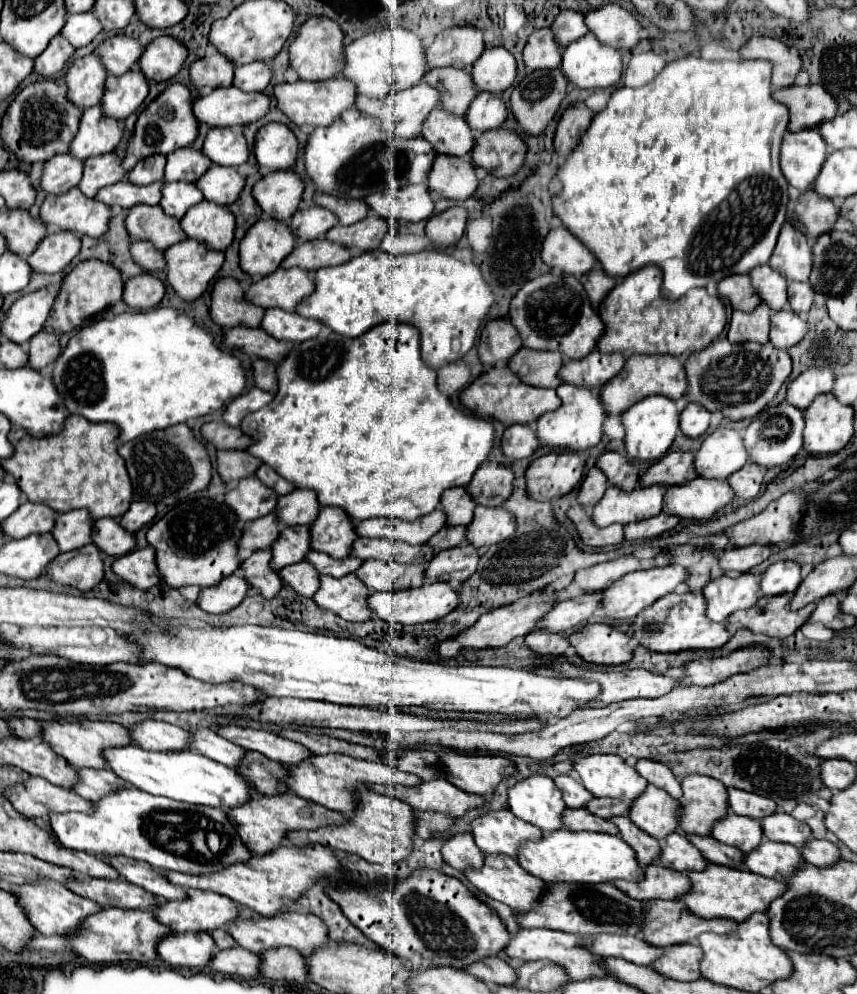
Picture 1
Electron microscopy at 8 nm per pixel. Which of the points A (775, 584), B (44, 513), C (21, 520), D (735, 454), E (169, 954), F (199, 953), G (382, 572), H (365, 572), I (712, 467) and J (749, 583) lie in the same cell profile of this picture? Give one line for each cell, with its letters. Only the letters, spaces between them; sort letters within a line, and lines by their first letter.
A
B C
D I
E F
G H
J

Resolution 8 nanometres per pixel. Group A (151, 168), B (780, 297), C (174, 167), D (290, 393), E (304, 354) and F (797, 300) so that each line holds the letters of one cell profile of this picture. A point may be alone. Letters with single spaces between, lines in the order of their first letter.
A
B
C
D E
F

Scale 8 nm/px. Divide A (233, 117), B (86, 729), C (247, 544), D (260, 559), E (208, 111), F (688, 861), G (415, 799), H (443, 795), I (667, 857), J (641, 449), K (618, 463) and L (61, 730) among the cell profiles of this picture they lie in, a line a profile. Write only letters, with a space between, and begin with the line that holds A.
A E
B L
C
D
F I
G H
J
K

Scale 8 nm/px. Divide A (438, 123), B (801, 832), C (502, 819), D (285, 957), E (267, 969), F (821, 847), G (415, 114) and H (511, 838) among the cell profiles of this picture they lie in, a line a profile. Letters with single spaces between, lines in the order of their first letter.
A
B
C H
D E
F
G

